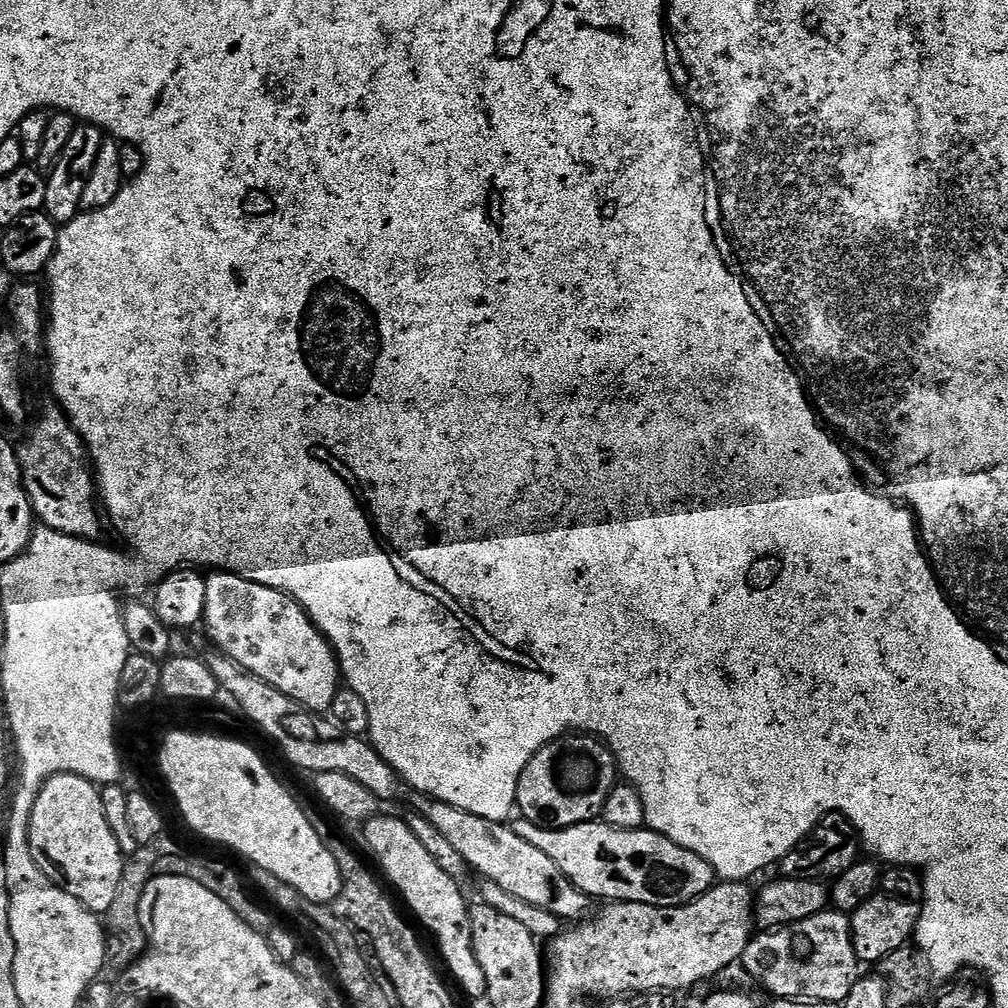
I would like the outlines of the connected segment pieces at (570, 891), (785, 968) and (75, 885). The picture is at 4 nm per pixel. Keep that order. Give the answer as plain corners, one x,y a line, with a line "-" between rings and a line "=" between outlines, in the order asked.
425,794
417,795
416,798
417,810
444,835
445,842
470,867
477,868
485,876
485,881
502,886
506,894
514,894
514,898
522,898
522,902
530,902
530,906
554,914
561,922
580,922
589,915
590,897
568,879
568,875
558,867
554,858
550,858
550,854
544,852
539,843
531,844
526,837
508,828
512,826
507,823
496,824
492,820
478,818
458,806
450,806
=
825,910
777,929
777,932
764,932
761,936
760,933
753,935
749,940
742,957
745,970
754,979
761,980
773,992
773,997
797,1002
809,1000
812,1004
843,1005
861,975
859,960
861,957
858,955
858,944
854,939
853,921
845,913
=
58,774
44,783
28,823
28,846
38,866
55,884
78,898
90,911
106,914
122,882
125,855
106,822
101,789
86,778

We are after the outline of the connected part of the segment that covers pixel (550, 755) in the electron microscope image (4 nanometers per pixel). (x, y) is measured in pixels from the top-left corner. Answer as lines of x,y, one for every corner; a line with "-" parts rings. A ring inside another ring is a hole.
569,734
547,744
531,760
518,782
516,807
519,815
524,815
532,824
545,824
548,830
573,828
576,824
595,821
603,813
612,789
618,783
618,761
615,752
603,740
591,734

